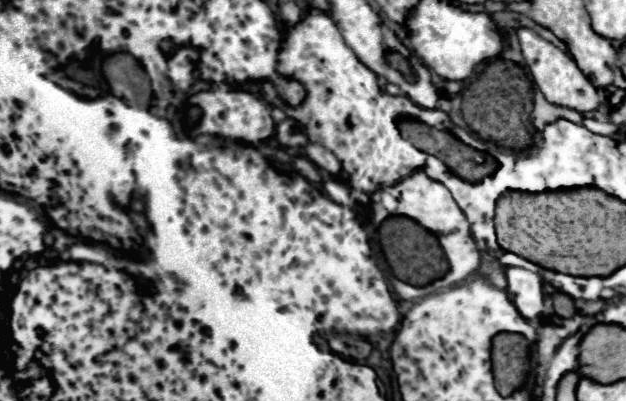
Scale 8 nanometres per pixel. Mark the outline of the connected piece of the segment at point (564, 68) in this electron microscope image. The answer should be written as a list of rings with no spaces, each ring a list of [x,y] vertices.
[[[520,28],[518,30],[518,40],[521,51],[528,67],[528,71],[534,78],[534,84],[540,88],[540,92],[544,94],[544,98],[550,104],[556,106],[564,106],[564,108],[572,108],[576,112],[592,112],[598,108],[600,100],[596,94],[596,88],[590,84],[590,80],[578,70],[576,62],[562,52],[560,48],[556,48],[554,44],[546,42],[544,38],[540,38],[534,30],[530,28]]]

